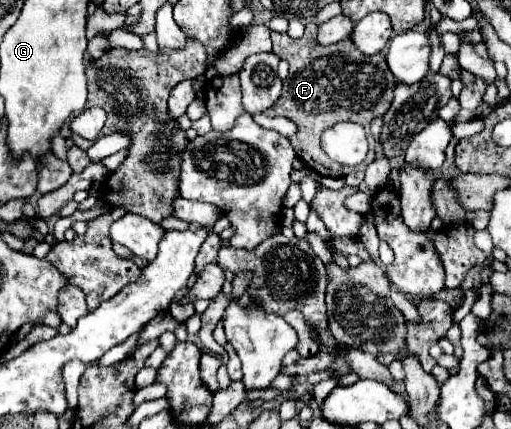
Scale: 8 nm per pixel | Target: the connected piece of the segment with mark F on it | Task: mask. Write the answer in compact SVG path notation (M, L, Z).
M316 23L306 25L306 33L302 39L292 39L288 33L271 32L274 53L290 63L290 75L284 79L280 99L274 103L272 109L266 111L266 115L288 117L298 125L298 131L294 137L290 137L290 143L308 169L356 171L352 167L338 165L336 161L332 161L320 145L320 135L322 131L340 121L360 123L364 125L364 129L368 129L374 117L380 117L390 109L390 103L394 99L392 93L398 81L386 65L384 53L364 55L358 51L352 39L344 39L324 47L318 43L316 35L318 35Z

